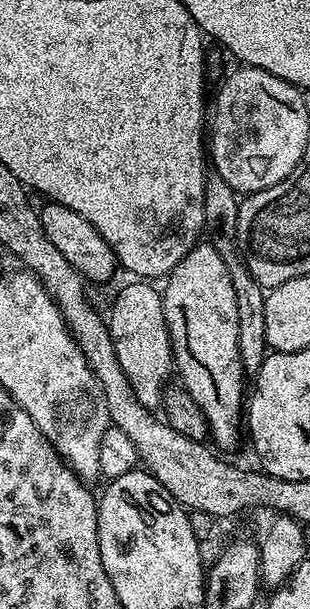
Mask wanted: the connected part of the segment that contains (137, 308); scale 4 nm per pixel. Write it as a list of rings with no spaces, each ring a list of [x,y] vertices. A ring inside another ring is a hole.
[[[129,281],[113,299],[113,308],[107,311],[111,341],[115,345],[115,357],[127,373],[127,381],[144,407],[157,409],[162,406],[167,384],[174,374],[173,342],[167,329],[163,295],[152,282]]]

